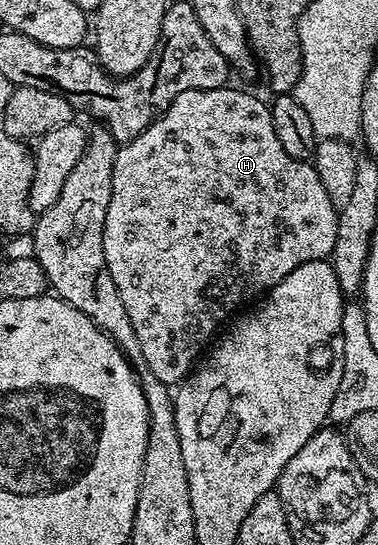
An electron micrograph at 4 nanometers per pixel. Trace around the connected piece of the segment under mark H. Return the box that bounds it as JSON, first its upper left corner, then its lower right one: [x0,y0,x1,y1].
[103,88,339,387]

